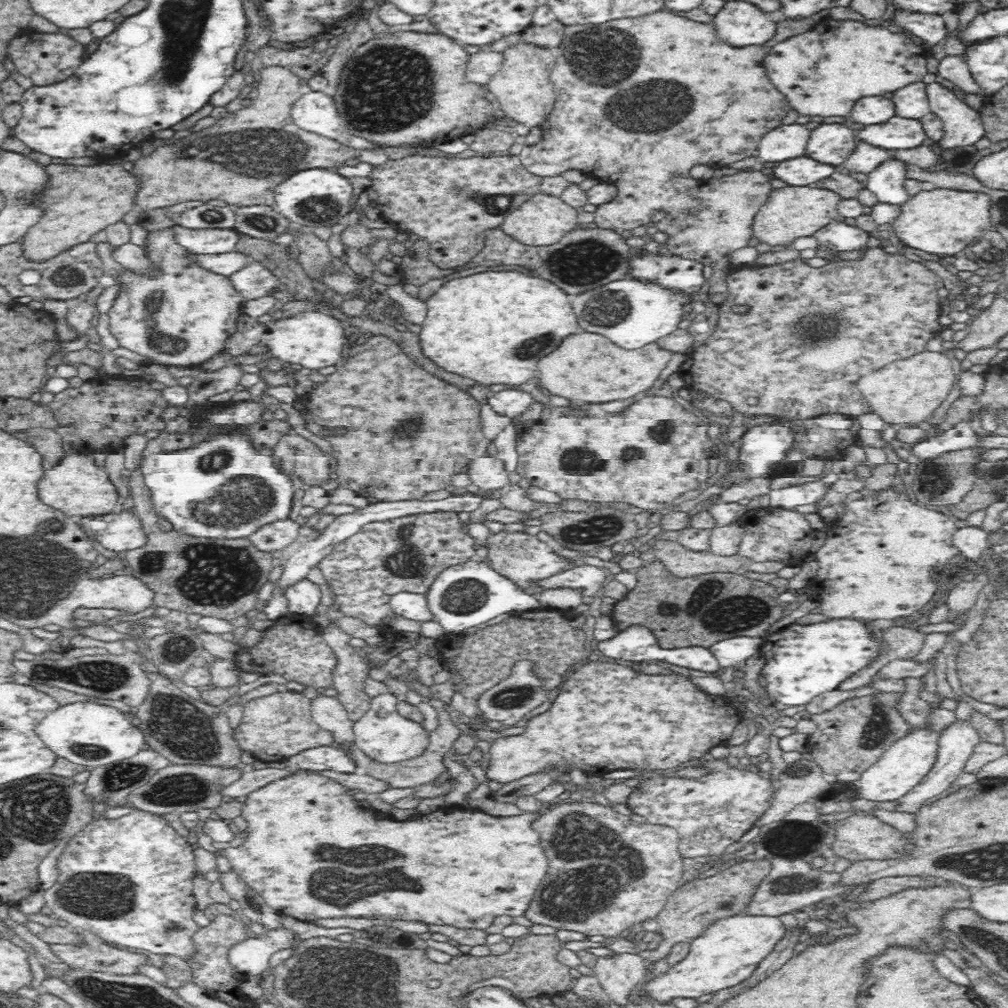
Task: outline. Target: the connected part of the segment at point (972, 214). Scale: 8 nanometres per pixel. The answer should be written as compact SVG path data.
M933 188L910 196L901 207L901 212L891 225L900 238L902 247L918 248L932 255L954 256L963 253L966 246L992 229L992 199L983 192Z

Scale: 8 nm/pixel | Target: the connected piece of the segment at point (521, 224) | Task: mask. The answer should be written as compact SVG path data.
M540 192L529 198L515 212L510 212L499 228L522 244L537 247L550 246L556 244L567 232L578 228L577 217L577 210L562 201L561 197Z

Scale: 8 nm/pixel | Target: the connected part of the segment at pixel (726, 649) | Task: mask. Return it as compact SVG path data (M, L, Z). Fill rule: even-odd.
M738 636L715 642L709 651L714 655L722 668L743 667L744 662L760 652L763 639L750 638L749 636Z

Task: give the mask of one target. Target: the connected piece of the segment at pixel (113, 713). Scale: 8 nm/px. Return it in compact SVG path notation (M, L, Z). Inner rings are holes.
M89 701L58 707L38 724L37 733L56 756L74 756L74 752L82 752L85 757L106 756L106 760L114 760L115 765L118 760L129 759L146 748L144 733L129 716L118 708Z

